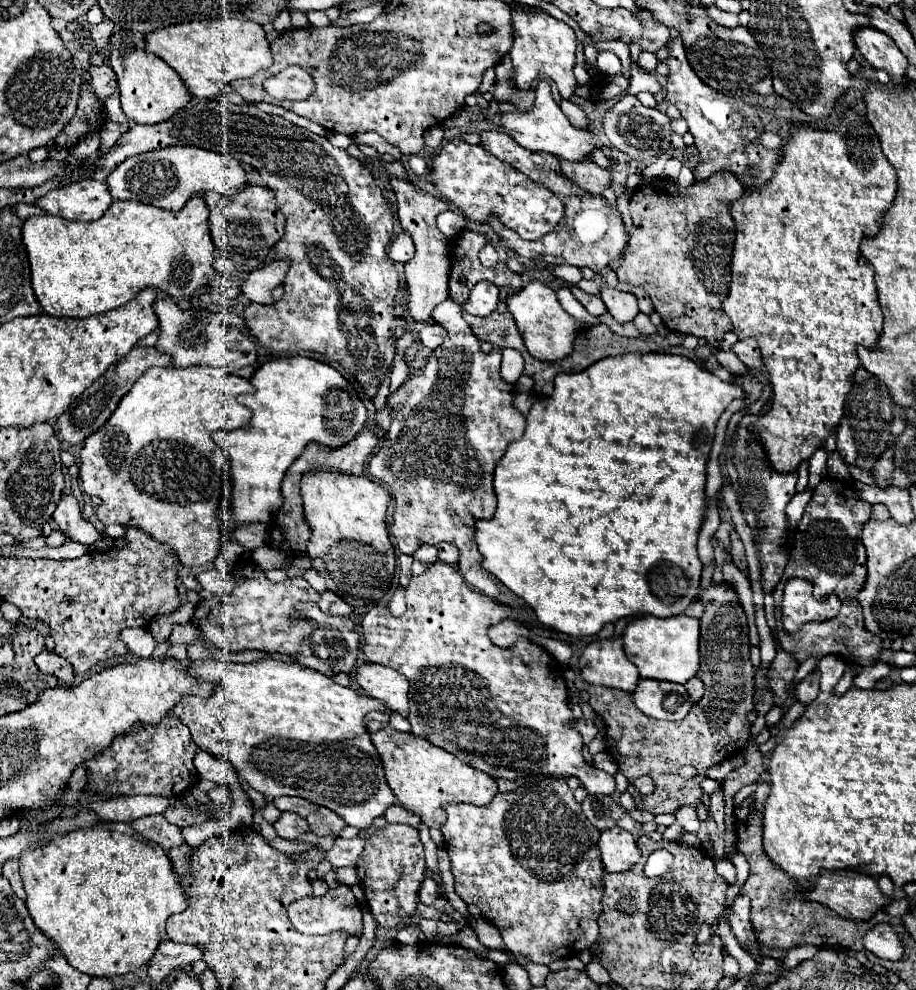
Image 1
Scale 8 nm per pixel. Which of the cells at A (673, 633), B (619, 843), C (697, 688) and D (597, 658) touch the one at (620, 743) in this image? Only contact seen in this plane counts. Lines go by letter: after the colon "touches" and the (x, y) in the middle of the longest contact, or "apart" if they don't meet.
A: touches (698, 648)
B: apart
C: touches (704, 689)
D: touches (611, 687)

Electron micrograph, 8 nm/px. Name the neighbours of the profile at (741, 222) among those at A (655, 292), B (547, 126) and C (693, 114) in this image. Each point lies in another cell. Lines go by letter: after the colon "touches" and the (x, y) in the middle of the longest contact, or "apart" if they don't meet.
A: touches (731, 259)
B: apart
C: touches (767, 178)

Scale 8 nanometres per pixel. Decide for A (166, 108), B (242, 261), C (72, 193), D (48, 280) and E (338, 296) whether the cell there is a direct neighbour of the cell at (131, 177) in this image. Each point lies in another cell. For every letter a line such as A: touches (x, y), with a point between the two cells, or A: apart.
A: apart
B: touches (223, 194)
C: touches (107, 189)
D: touches (156, 205)
E: touches (177, 144)

